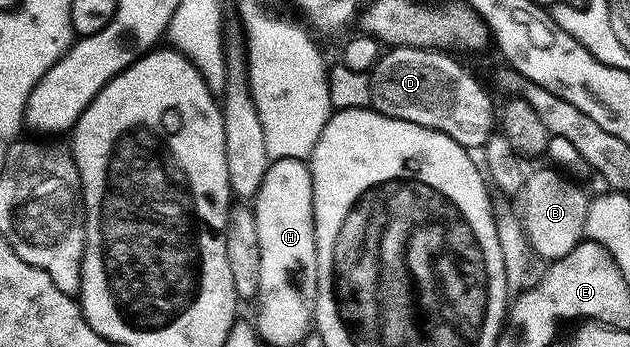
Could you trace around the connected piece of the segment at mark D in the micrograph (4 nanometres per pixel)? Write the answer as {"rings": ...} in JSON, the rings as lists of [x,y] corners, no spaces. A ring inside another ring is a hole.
{"rings":[[[392,48],[384,52],[370,70],[370,108],[382,117],[413,123],[447,135],[461,148],[480,150],[497,125],[497,113],[482,87],[467,77],[446,52],[430,49]]]}

